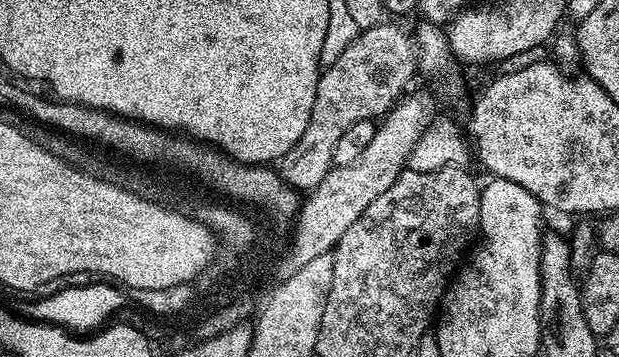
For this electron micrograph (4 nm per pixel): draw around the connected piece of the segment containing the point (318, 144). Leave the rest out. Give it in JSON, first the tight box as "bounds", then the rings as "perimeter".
{"bounds":[280,20,418,192],"perimeter":[[[383,20],[379,26],[361,31],[356,36],[356,40],[352,40],[352,44],[344,48],[339,59],[321,71],[308,128],[304,128],[304,136],[300,136],[300,140],[296,140],[296,144],[292,144],[292,148],[288,148],[288,152],[280,160],[280,173],[289,186],[294,186],[300,192],[314,190],[334,165],[336,143],[340,137],[344,136],[352,125],[359,123],[360,120],[373,121],[388,114],[408,88],[406,86],[414,74],[417,75],[418,52],[414,44],[413,33],[390,21],[394,20]]]}

